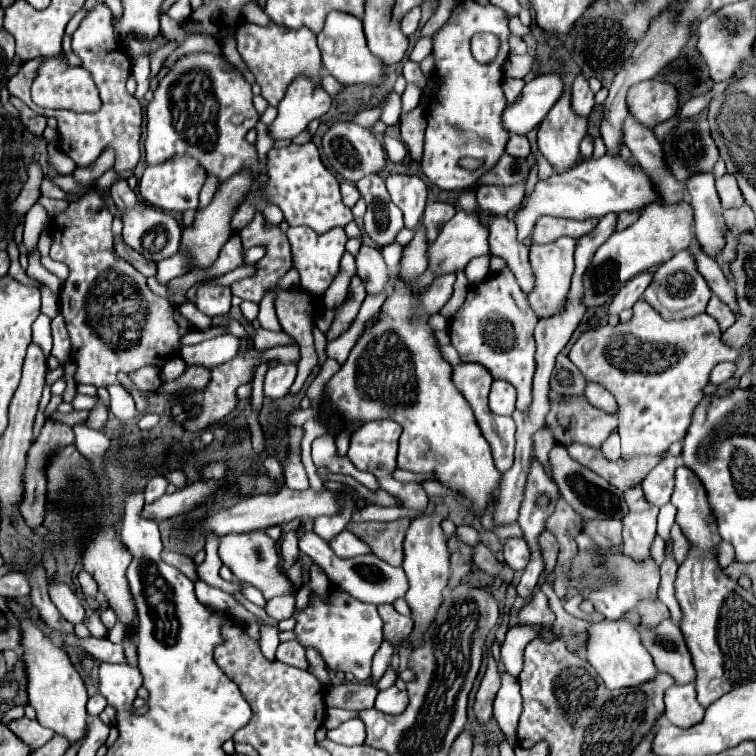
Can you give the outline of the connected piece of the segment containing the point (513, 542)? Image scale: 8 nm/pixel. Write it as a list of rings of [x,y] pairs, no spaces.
[[[507,538],[503,546],[503,556],[505,556],[505,562],[515,572],[521,572],[529,562],[529,546],[523,538]]]

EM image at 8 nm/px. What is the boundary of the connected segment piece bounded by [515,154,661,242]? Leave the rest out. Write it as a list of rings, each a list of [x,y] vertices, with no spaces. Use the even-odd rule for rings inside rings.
[[[605,154],[601,158],[585,158],[585,162],[577,164],[575,168],[553,174],[549,180],[537,182],[533,194],[525,200],[523,208],[519,210],[515,224],[517,224],[517,240],[523,242],[529,238],[535,222],[539,216],[557,216],[557,218],[601,218],[609,212],[641,212],[645,206],[661,200],[659,192],[655,190],[651,178],[637,162],[627,162],[621,156]]]

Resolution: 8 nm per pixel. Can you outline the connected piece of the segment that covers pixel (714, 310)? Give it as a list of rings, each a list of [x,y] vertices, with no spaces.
[[[713,296],[709,300],[709,306],[707,306],[707,312],[719,322],[719,328],[721,332],[725,332],[733,322],[735,322],[735,314],[729,310],[729,306],[725,306],[717,296]]]

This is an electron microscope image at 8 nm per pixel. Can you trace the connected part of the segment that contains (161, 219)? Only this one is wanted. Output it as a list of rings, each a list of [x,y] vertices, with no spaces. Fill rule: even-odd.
[[[125,178],[115,180],[109,192],[111,192],[111,198],[115,200],[117,208],[125,212],[121,218],[123,218],[123,240],[127,242],[127,246],[131,246],[133,250],[141,252],[147,260],[153,260],[153,262],[169,258],[169,256],[173,256],[179,250],[181,228],[179,228],[179,224],[169,214],[163,214],[161,210],[157,210],[153,206],[141,204],[137,200],[135,192],[129,188],[129,184],[127,184]],[[159,240],[163,240],[163,244],[157,244]]]

